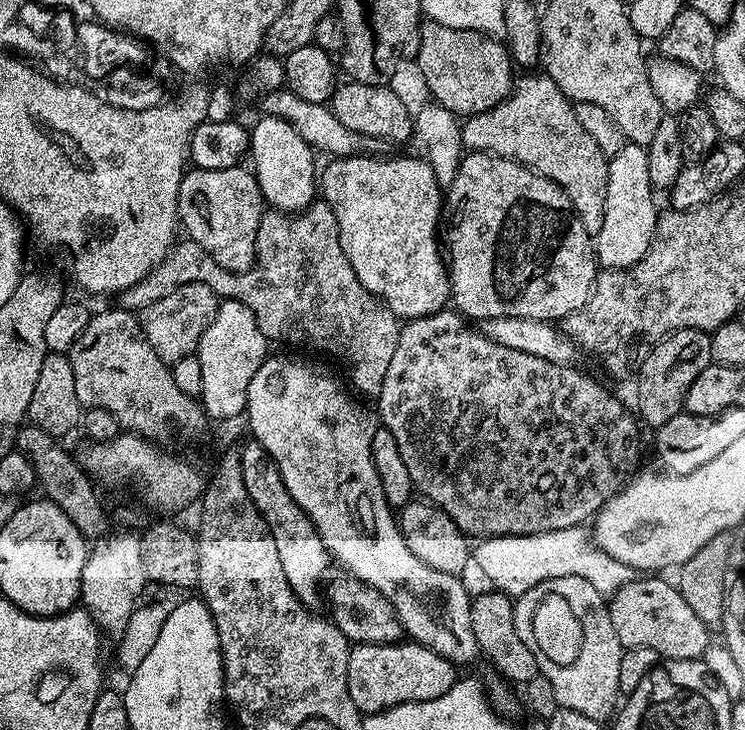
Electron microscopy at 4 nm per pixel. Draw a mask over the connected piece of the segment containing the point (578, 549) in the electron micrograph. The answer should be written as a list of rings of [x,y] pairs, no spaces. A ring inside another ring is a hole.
[[[567,528],[562,531],[544,532],[534,536],[493,536],[485,537],[475,543],[472,550],[472,562],[481,574],[492,584],[497,591],[504,592],[510,597],[521,596],[534,586],[540,585],[550,578],[582,577],[590,582],[599,593],[613,596],[624,588],[634,578],[634,570],[617,559],[612,558],[601,550],[589,537],[582,534],[583,529]]]

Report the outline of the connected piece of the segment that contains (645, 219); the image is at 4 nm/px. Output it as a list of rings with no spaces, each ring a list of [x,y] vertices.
[[[625,143],[618,154],[609,157],[606,186],[606,210],[599,234],[594,237],[597,263],[603,268],[622,269],[637,264],[652,245],[656,233],[658,208],[654,206],[654,191],[649,180],[648,152],[643,145]]]

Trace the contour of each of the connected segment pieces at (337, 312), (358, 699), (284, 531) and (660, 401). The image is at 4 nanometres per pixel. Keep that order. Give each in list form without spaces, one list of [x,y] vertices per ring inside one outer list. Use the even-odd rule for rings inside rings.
[[[323,198],[313,199],[299,214],[279,210],[265,211],[258,226],[256,262],[245,272],[231,272],[218,266],[218,262],[214,262],[214,258],[210,258],[210,254],[206,254],[206,250],[202,250],[198,242],[181,239],[173,244],[171,252],[157,268],[149,270],[145,280],[140,280],[125,292],[119,293],[119,307],[124,310],[149,308],[154,302],[158,302],[158,298],[166,298],[166,294],[190,282],[210,286],[210,290],[214,290],[217,297],[237,300],[250,306],[250,310],[254,310],[262,334],[269,342],[289,340],[290,343],[301,344],[304,348],[329,352],[334,359],[340,360],[341,366],[348,371],[353,386],[362,395],[379,397],[382,381],[386,378],[386,369],[390,366],[390,358],[394,358],[394,346],[398,346],[402,324],[377,296],[370,294],[370,290],[366,290],[366,286],[358,282],[358,274],[354,274],[354,266],[350,266],[350,258],[346,258],[346,250],[342,250],[338,218],[334,218],[334,210],[330,210]]]
[[[415,642],[358,644],[348,650],[348,689],[354,706],[362,714],[384,712],[399,704],[426,702],[442,698],[456,685],[457,665]]]
[[[251,438],[245,440],[244,448],[241,447],[239,453],[246,494],[250,494],[258,514],[262,514],[274,538],[274,547],[278,550],[278,558],[282,558],[282,570],[286,573],[286,582],[290,582],[290,590],[294,590],[296,597],[306,606],[316,606],[319,600],[321,603],[322,585],[325,583],[324,560],[329,559],[326,546],[308,515],[300,509],[298,502],[294,502],[294,498],[290,498],[275,460],[270,458],[259,442]]]
[[[683,328],[664,337],[641,359],[636,378],[636,412],[639,419],[650,426],[649,429],[660,428],[683,411],[685,396],[694,379],[711,364],[711,341],[709,333]]]

